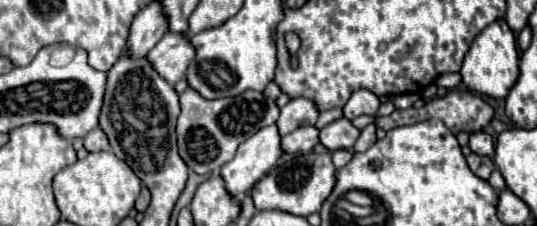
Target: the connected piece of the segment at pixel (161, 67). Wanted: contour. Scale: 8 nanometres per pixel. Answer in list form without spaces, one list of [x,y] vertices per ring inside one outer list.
[[[166,32],[166,36],[162,36],[162,40],[146,54],[152,68],[172,86],[186,76],[186,68],[192,58],[194,48],[190,46],[190,40],[172,32]]]

